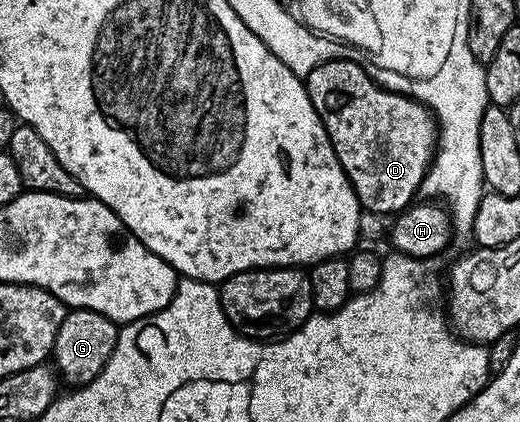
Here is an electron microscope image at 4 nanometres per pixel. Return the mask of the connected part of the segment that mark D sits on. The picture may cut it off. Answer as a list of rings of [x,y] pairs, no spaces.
[[[344,58],[322,60],[306,76],[306,85],[310,104],[314,104],[314,112],[318,112],[330,136],[330,144],[352,182],[361,207],[367,213],[369,210],[372,214],[389,216],[408,209],[417,197],[422,180],[432,164],[432,155],[436,152],[438,123],[428,107],[404,94],[384,89],[357,62],[348,62]]]

